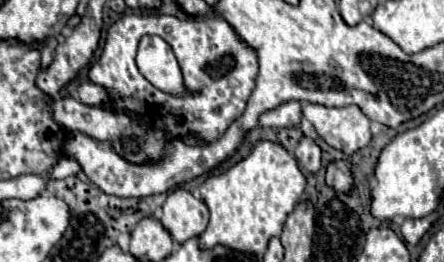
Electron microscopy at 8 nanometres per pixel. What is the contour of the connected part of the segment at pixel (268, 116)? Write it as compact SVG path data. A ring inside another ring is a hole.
M287 101L273 111L267 111L259 119L261 127L273 127L273 129L289 129L297 127L301 123L301 103L299 101Z

